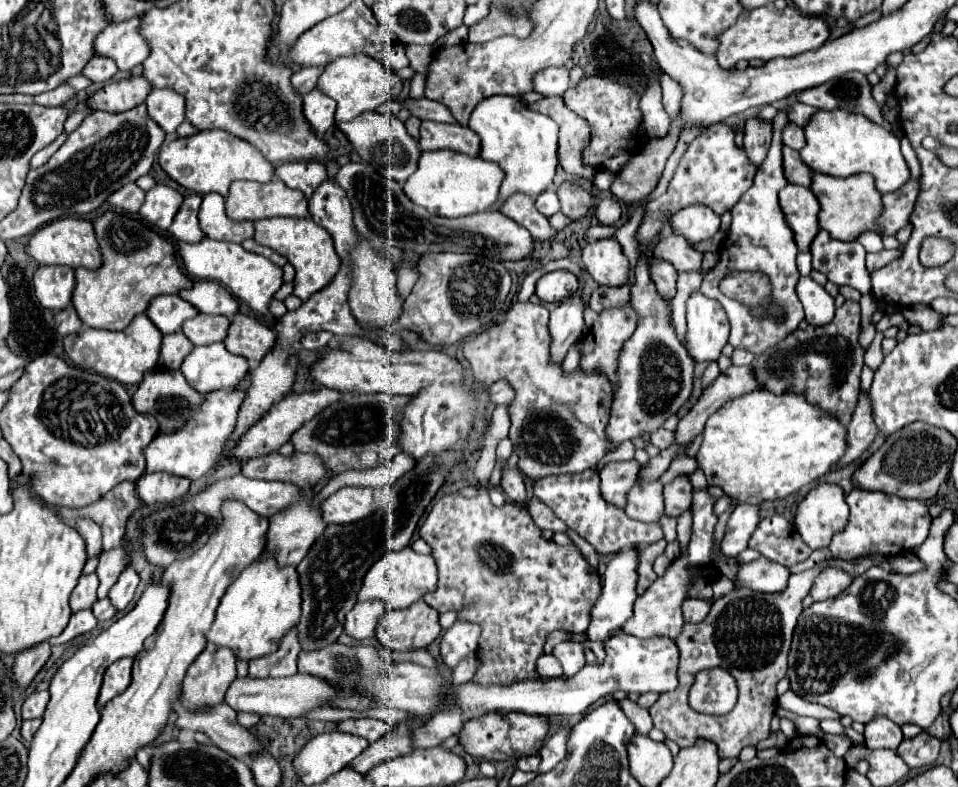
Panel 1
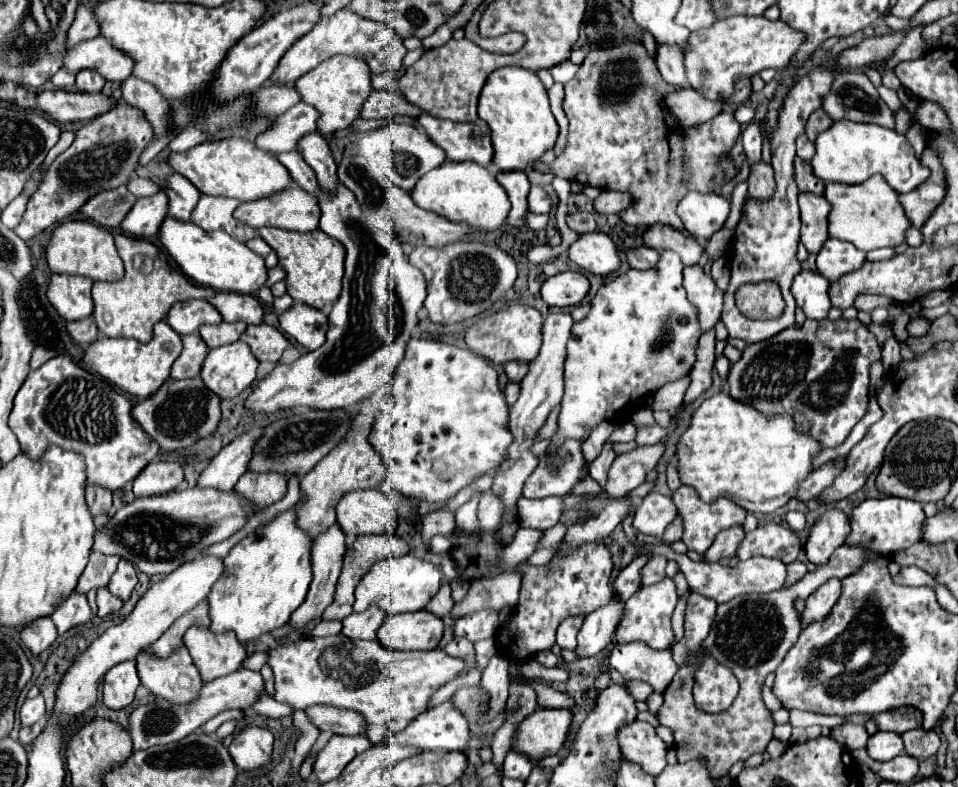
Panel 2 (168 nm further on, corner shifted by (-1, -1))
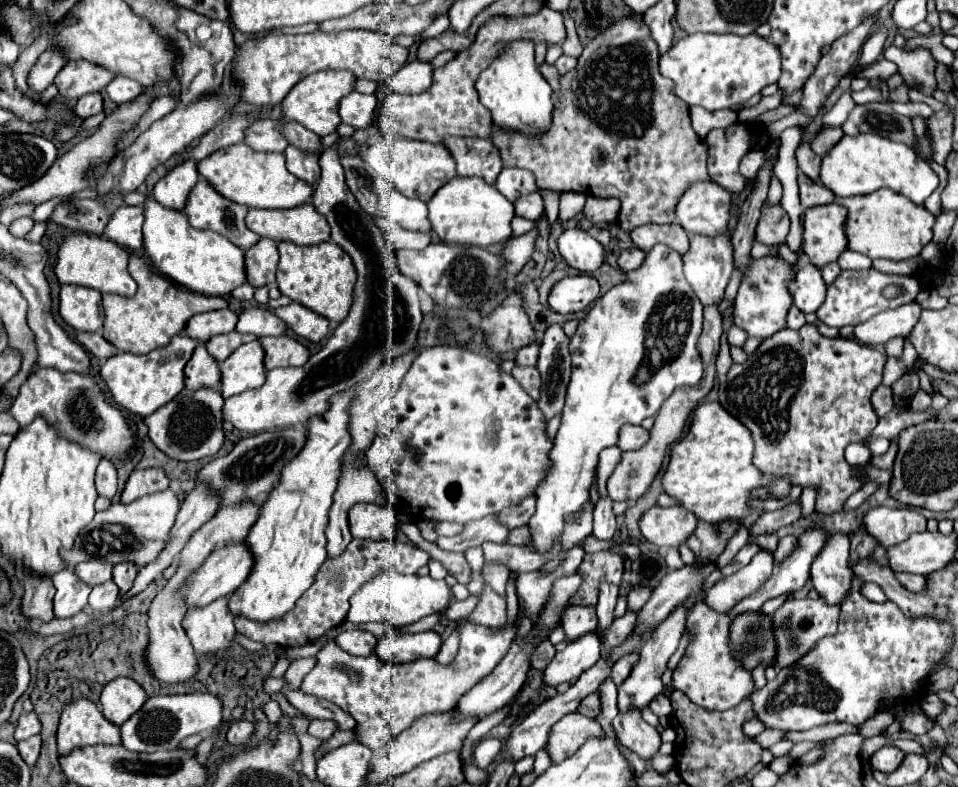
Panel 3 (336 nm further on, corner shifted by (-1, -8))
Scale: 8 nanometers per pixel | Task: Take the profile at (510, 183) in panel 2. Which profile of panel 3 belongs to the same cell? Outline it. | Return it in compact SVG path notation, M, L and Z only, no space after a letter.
M503 168L499 178L497 178L497 184L495 188L507 198L507 200L515 200L517 196L523 196L523 194L531 194L535 190L539 190L535 186L535 180L533 180L533 172L525 172L521 168Z

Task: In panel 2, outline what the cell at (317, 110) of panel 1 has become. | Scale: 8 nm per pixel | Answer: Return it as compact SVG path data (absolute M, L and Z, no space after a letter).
M297 103L295 107L279 115L275 125L259 135L255 143L259 145L259 149L273 155L297 151L297 141L301 141L305 133L317 131L317 117L319 113L317 109L313 109L313 105Z

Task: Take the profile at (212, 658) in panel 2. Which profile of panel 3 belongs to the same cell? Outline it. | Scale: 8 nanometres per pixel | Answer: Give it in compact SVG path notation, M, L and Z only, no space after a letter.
M229 596L213 600L207 606L193 606L183 618L183 628L195 648L195 654L221 654L235 638L233 616L229 616Z

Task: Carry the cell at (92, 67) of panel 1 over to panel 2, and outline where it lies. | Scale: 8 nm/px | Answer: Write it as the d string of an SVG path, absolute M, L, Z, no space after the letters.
M87 69L77 73L75 77L77 77L75 85L81 91L87 91L87 93L99 93L105 85L105 77L101 77L101 73L93 73L93 71L87 71Z

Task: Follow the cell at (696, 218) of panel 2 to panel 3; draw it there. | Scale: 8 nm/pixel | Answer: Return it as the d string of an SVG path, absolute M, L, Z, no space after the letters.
M713 180L693 182L677 202L677 222L689 234L727 232L731 194Z

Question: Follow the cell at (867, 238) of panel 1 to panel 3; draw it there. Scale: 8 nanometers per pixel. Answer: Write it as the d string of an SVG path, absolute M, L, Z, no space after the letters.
M845 250L837 262L841 264L841 268L849 268L849 270L867 270L871 266L871 258L857 254L853 250Z

